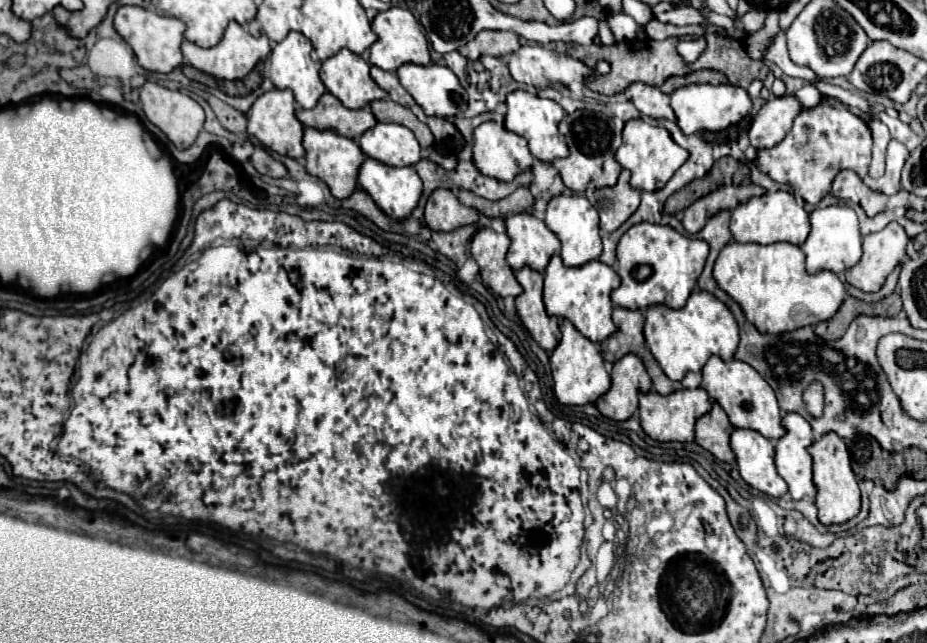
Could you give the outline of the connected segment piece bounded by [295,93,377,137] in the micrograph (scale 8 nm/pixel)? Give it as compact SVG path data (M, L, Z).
M323 93L319 103L309 111L297 107L295 117L305 127L315 127L315 129L321 129L321 131L323 129L335 129L343 137L363 135L367 129L377 125L377 119L373 117L369 107L347 109L331 93Z

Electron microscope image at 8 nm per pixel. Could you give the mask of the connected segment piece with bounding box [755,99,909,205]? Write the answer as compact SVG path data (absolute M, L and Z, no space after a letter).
M825 99L813 109L801 109L793 121L793 129L787 137L773 149L761 149L755 165L767 173L773 181L791 185L793 193L799 195L803 201L817 205L827 193L831 193L831 183L835 175L843 169L855 171L867 187L873 191L893 195L901 189L901 169L909 157L909 151L903 143L891 139L887 147L887 169L885 175L879 179L869 177L871 165L871 131L869 125L853 115L849 109L831 107Z

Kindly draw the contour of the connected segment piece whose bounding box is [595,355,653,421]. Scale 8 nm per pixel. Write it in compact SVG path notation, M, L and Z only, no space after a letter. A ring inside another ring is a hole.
M637 355L621 357L611 371L611 387L595 401L597 409L615 421L627 421L637 411L639 391L651 391L651 377Z

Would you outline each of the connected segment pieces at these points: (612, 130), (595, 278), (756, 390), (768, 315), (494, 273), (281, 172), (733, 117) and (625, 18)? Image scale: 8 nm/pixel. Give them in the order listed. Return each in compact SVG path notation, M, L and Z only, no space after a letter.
M579 109L561 121L559 133L571 153L565 159L555 159L551 165L557 167L557 171L563 177L563 183L571 191L583 193L587 189L613 187L617 183L621 165L615 161L615 151L621 145L621 129L623 129L621 119L619 123L613 123L611 117L605 117L603 113L595 113L587 109Z
M555 253L545 269L545 309L549 315L569 319L579 333L583 333L593 343L601 343L609 335L613 335L617 329L611 321L611 291L617 289L621 283L619 275L613 271L613 267L605 265L603 261L595 259L579 267L565 267L559 253Z
M711 357L703 367L701 387L709 393L709 397L713 397L725 409L733 427L759 431L763 437L773 441L783 437L785 429L781 425L781 413L779 413L775 391L751 365L737 359L723 361L719 357Z
M727 243L717 261L713 275L723 291L727 291L745 311L747 321L751 321L759 333L785 333L799 327L817 325L831 319L841 307L847 291L839 277L831 271L821 271L819 275L809 275L805 271L805 255L801 247L793 243Z
M489 227L479 229L469 245L469 255L477 261L479 273L485 285L501 297L517 297L523 293L523 287L515 279L513 269L507 265L505 255L509 249L507 233L497 233Z
M257 147L255 153L251 155L251 163L255 165L255 169L261 173L261 175L267 175L267 177L275 177L275 179L281 179L281 177L287 177L287 167L273 159L265 149Z
M685 85L671 93L671 107L677 115L677 123L685 135L697 131L721 131L739 123L751 111L751 97L743 87L725 85Z
M625 13L609 15L607 21L609 21L609 27L611 27L613 35L617 37L617 41L631 41L639 29L635 19L631 15L625 15Z

